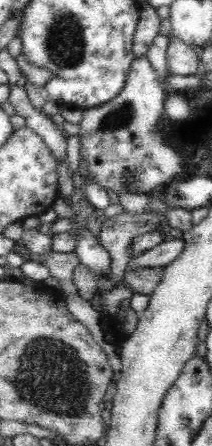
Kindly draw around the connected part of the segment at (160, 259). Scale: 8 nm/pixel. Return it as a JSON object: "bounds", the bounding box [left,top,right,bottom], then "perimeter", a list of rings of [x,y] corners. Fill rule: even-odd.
{"bounds":[125,234,185,272],"perimeter":[[[172,234],[152,250],[129,259],[125,265],[126,272],[129,272],[129,270],[135,272],[135,270],[143,268],[165,267],[181,256],[181,253],[184,252],[184,246],[185,243],[181,241],[181,238]]]}

